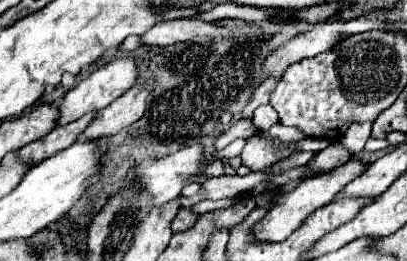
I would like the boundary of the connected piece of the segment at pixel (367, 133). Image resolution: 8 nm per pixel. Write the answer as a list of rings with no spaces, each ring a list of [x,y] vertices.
[[[363,123],[363,125],[351,125],[347,129],[347,133],[343,135],[341,143],[351,151],[351,153],[359,153],[363,151],[365,141],[371,137],[371,123]]]

